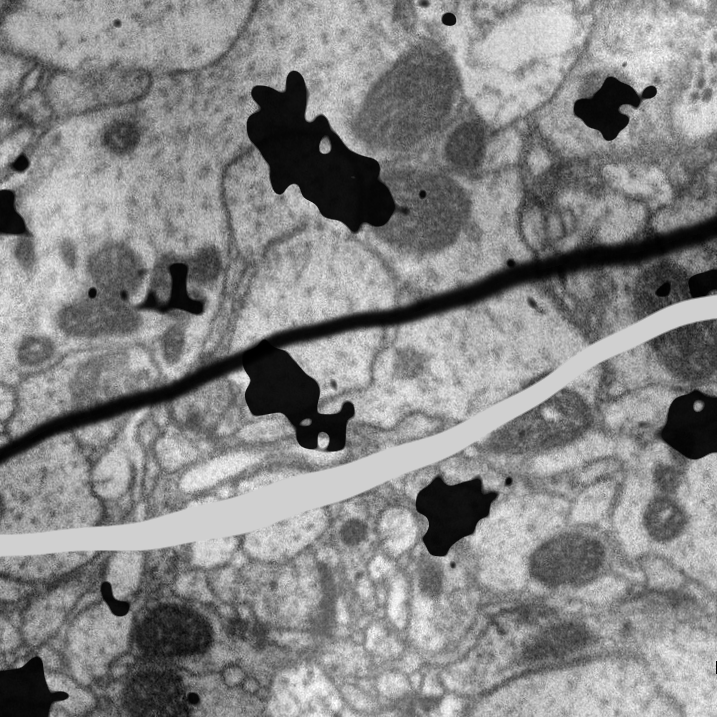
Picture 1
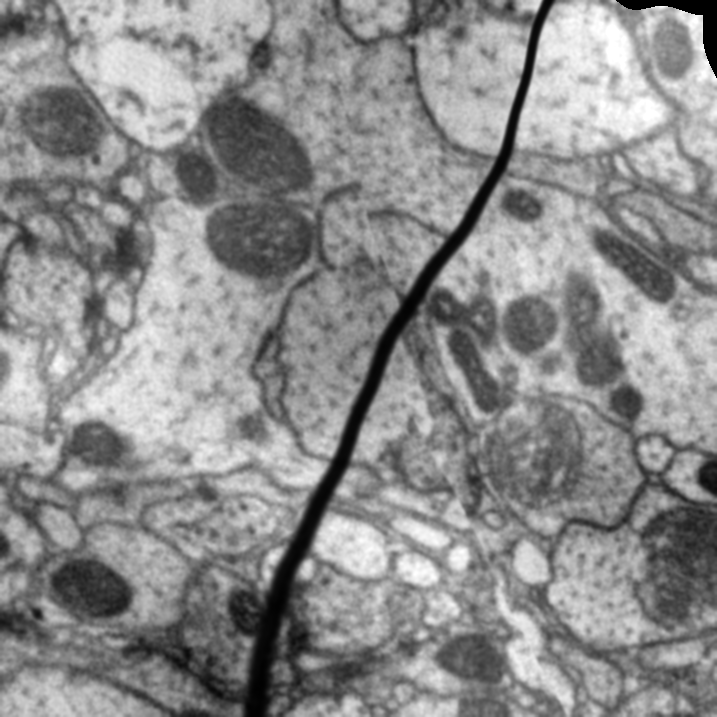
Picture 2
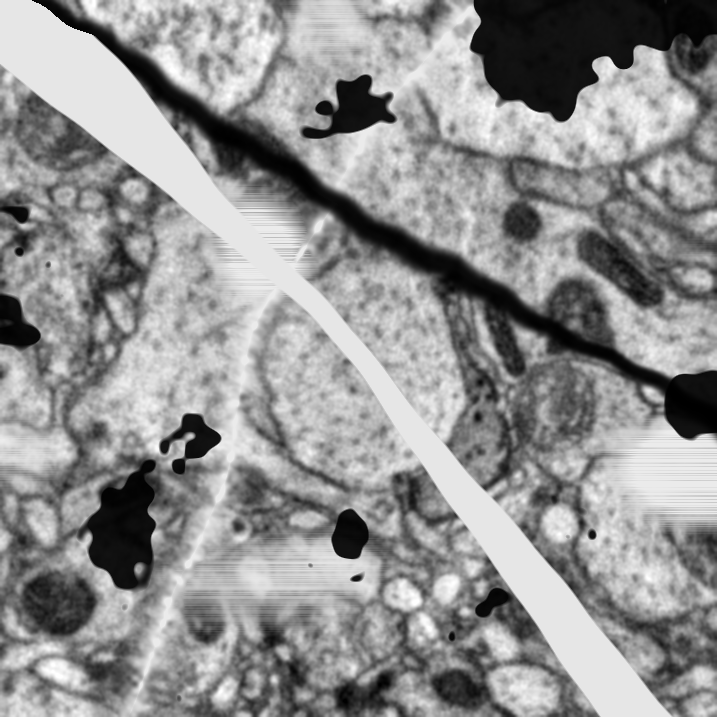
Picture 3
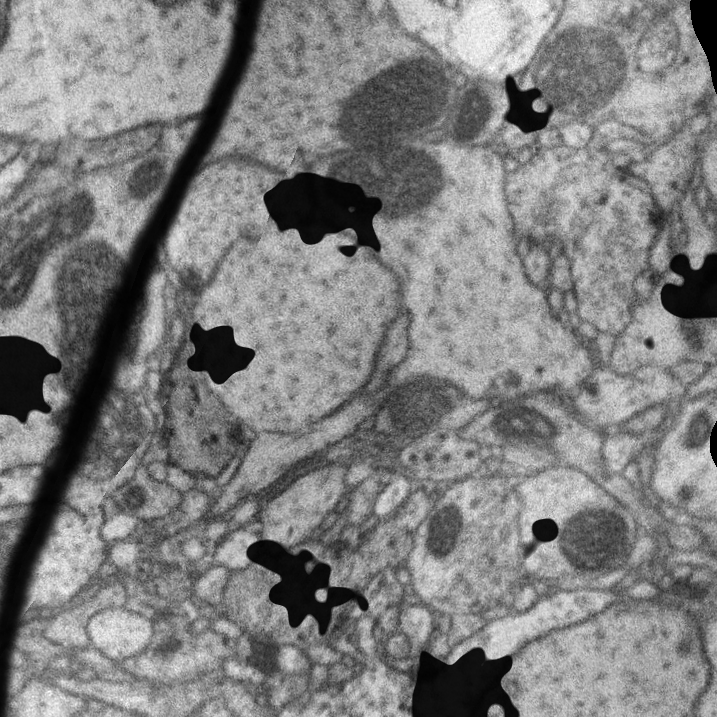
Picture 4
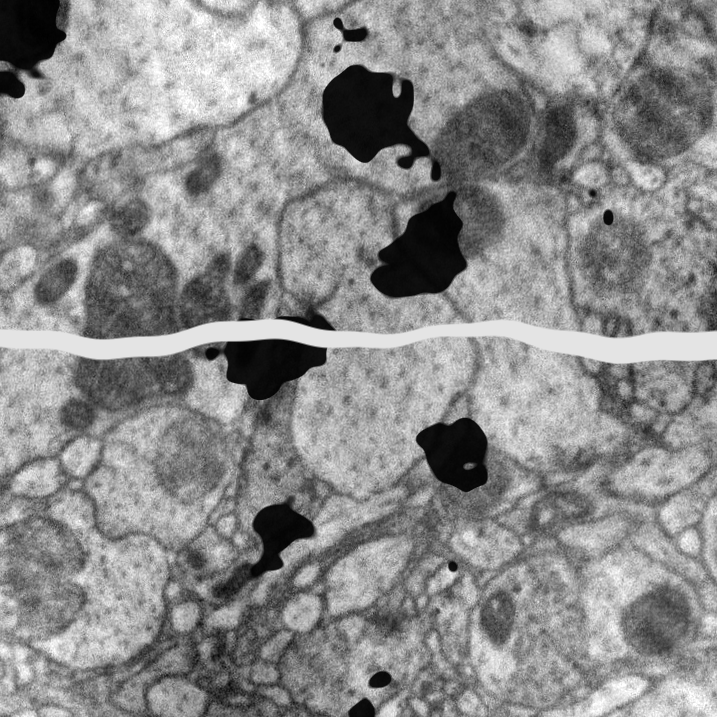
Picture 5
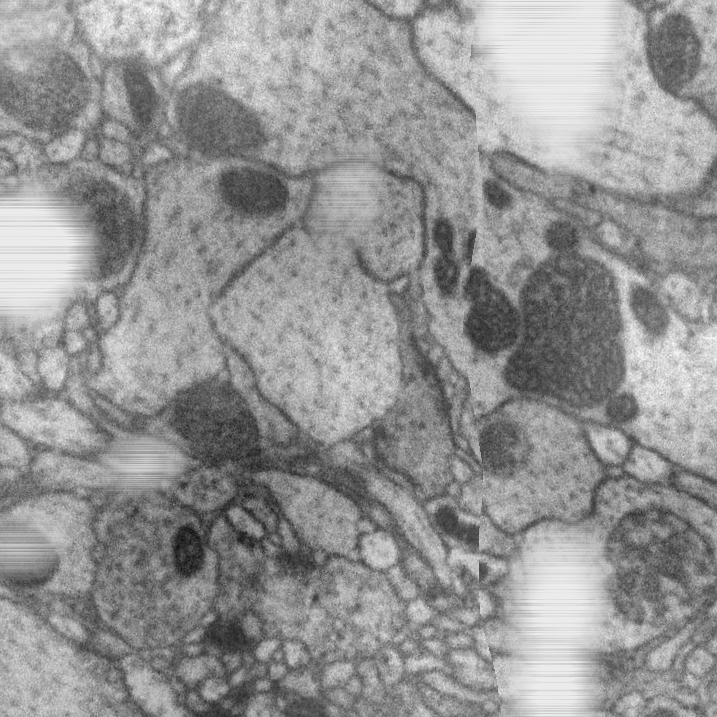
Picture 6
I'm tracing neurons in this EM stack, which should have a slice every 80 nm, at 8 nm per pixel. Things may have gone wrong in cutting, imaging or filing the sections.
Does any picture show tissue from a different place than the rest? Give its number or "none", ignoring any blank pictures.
none

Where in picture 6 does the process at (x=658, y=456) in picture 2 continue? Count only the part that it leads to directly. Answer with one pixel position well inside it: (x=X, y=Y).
(x=610, y=446)

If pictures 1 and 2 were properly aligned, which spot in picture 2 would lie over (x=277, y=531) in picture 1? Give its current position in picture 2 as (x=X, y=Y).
(x=360, y=550)

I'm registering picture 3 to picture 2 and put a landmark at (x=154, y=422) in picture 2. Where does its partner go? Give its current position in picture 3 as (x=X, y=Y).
(x=154, y=420)

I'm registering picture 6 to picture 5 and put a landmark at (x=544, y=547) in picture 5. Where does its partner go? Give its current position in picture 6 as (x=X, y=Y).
(x=146, y=491)

